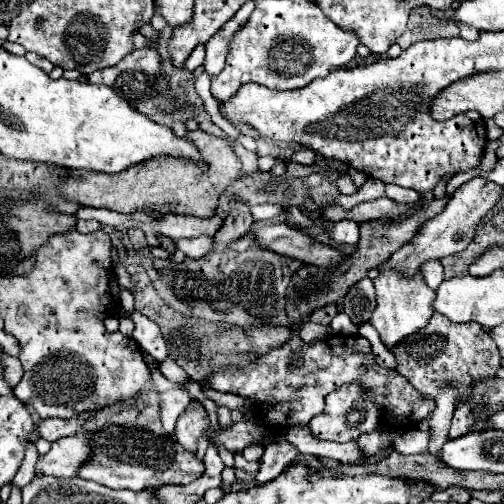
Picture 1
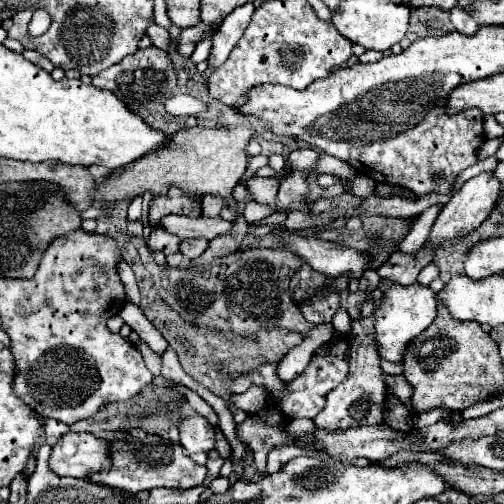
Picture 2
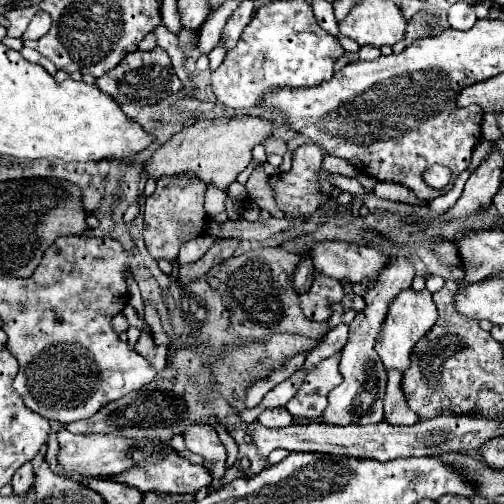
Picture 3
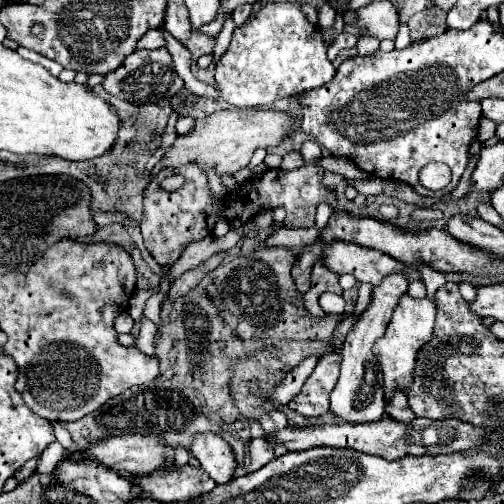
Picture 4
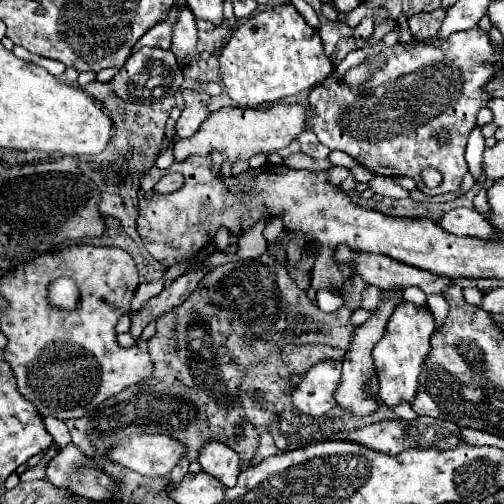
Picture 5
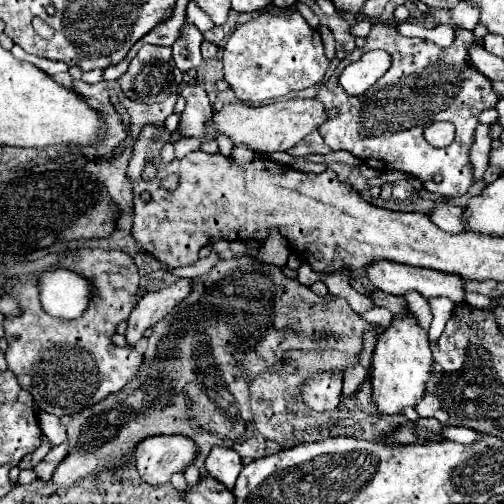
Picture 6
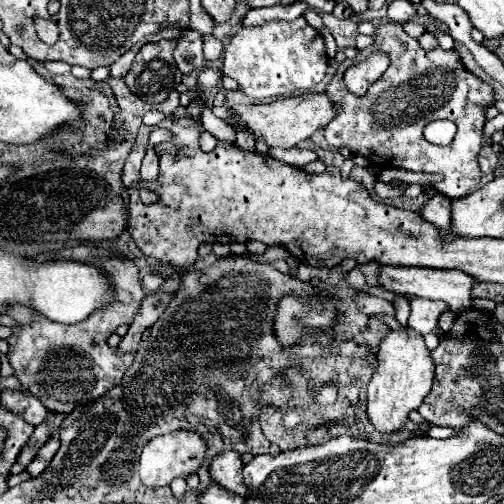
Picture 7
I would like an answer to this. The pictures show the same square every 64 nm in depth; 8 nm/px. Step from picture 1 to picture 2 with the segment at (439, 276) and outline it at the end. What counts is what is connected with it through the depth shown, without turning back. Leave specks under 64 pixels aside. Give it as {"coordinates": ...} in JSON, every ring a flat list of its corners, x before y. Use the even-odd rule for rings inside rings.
{"coordinates":[[428,264,428,266,418,274,418,280,416,280,416,282,422,284,422,286,428,286,434,278,438,278,438,274,440,274,438,268,436,268,434,264]]}

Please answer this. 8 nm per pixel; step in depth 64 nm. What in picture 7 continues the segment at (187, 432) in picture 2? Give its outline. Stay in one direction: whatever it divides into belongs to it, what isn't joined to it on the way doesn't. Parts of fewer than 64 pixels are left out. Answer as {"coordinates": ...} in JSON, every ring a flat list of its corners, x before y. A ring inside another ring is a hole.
{"coordinates":[[222,452,218,454,214,460,212,460,212,466,210,466,210,476,216,484,220,484,222,488,238,494,238,496,244,496,248,498,248,490,244,486,244,480,242,480,242,460,240,460,240,454,238,452]]}

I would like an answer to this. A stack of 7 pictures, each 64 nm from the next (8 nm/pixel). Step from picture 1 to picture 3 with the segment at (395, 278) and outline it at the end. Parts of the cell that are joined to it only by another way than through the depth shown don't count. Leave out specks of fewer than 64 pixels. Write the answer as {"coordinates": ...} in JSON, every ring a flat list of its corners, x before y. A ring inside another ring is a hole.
{"coordinates":[[408,288,400,292,400,296,396,296,396,300,390,304,388,316,384,320,384,328,380,330,380,338,376,340,376,346,374,346,386,370,400,370,400,372,408,370,412,348,420,338,424,338,424,334,428,334,428,330,436,322,436,316,438,316,436,304,432,302,432,294,428,290,414,292,412,288]]}

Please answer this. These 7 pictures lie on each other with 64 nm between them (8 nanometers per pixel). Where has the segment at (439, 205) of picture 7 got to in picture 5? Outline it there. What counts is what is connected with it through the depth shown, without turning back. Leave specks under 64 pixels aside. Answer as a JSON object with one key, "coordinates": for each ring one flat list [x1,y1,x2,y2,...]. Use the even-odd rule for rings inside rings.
{"coordinates":[[454,208,440,216,438,226,456,236,476,236,484,240,498,238,496,230,488,226,488,222,474,208]]}

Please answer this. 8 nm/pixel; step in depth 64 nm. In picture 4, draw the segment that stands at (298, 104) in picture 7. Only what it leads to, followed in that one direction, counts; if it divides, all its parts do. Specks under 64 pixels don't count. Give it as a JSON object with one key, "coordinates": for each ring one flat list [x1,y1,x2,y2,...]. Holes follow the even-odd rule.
{"coordinates":[[232,108,220,110,196,122,194,130,186,136,178,136,174,146,166,152,166,168,176,168,188,162,198,162,202,170,214,168,220,176,224,172,234,174,236,170,248,166,252,154,258,148,274,148,284,142,294,126,294,118,278,110,252,110,252,108]]}

